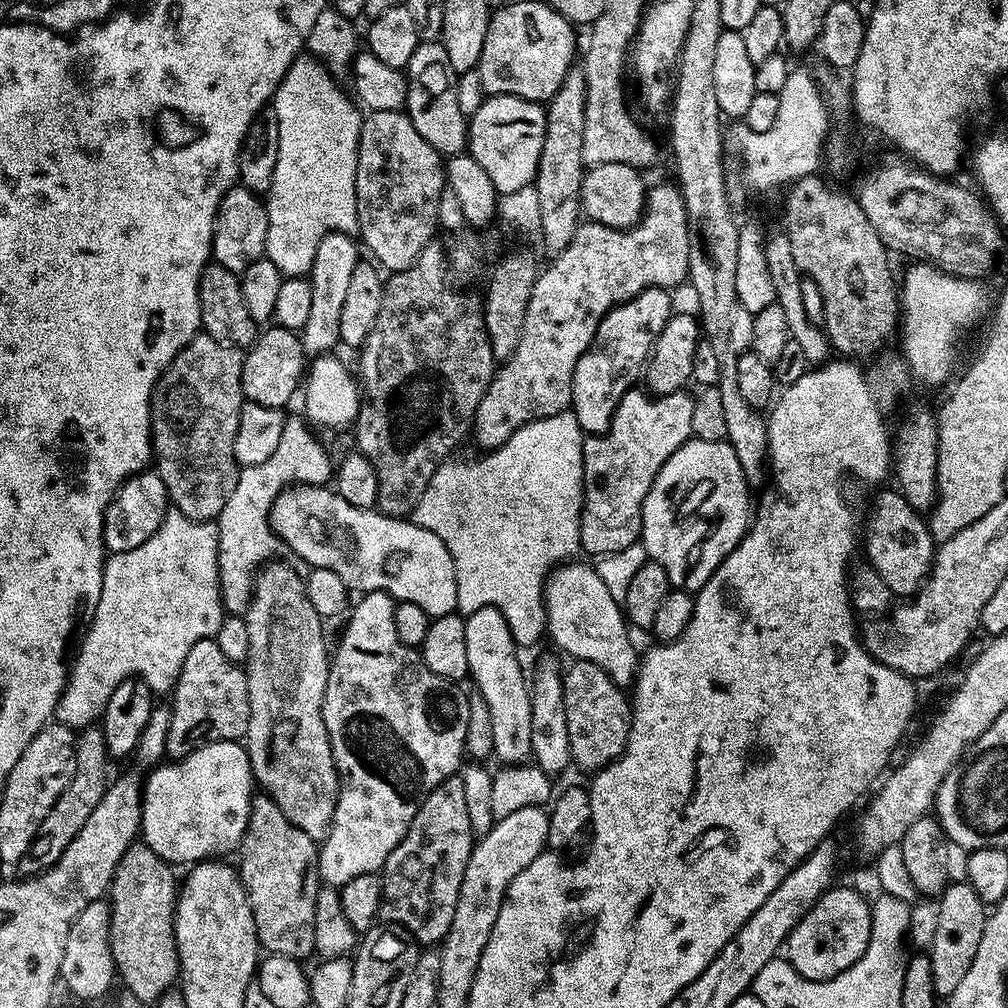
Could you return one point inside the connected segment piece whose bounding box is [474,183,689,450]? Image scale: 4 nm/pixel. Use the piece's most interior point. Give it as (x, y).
(602, 268)

